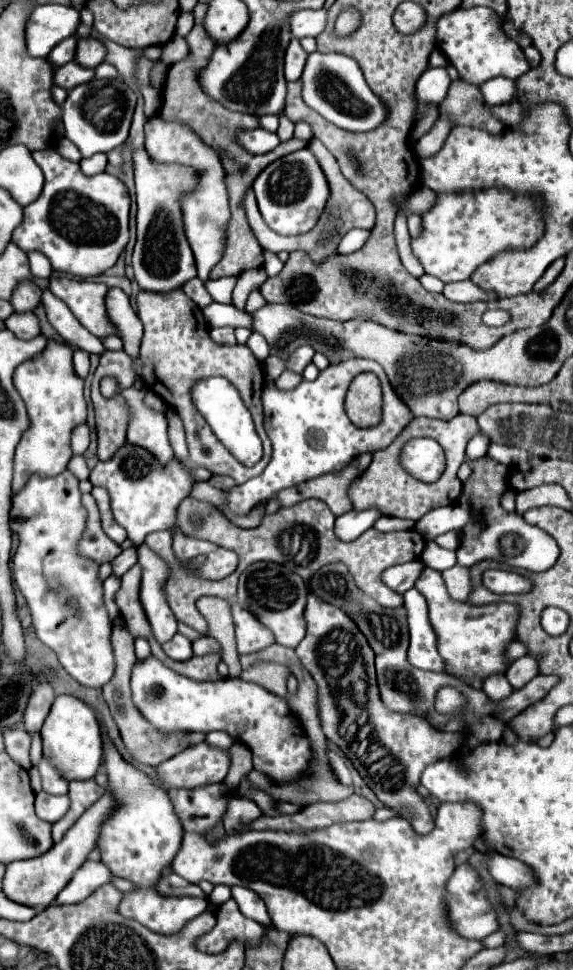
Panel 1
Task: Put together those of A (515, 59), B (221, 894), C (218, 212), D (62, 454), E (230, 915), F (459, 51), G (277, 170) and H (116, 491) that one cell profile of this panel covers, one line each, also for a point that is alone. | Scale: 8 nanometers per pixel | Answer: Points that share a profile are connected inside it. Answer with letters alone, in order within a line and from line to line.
A F
B
C
D
E
G
H

